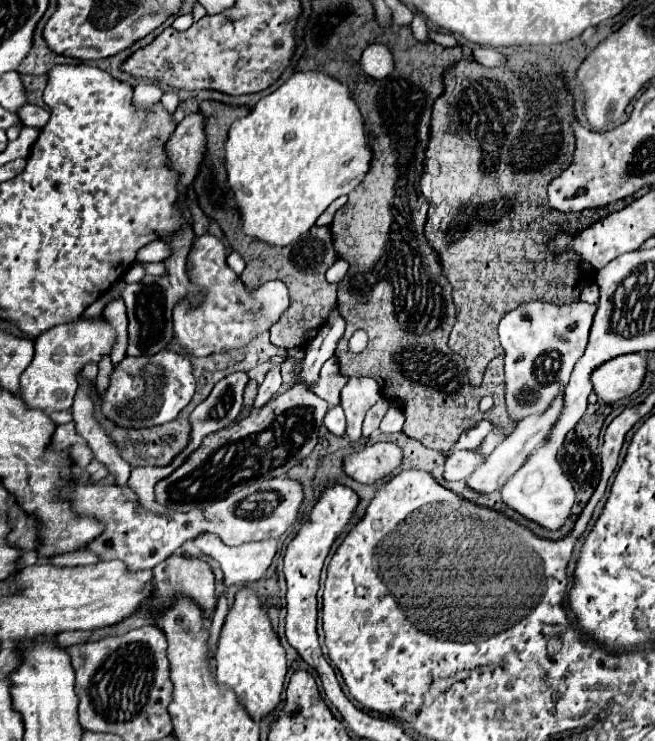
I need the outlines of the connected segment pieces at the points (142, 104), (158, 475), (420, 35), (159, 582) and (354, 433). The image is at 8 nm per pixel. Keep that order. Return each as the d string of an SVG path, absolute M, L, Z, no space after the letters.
M140 82L134 88L134 104L138 108L150 108L160 100L162 94L164 94L164 90L158 88L156 82Z
M180 456L174 458L172 464L164 466L164 468L134 468L132 470L132 476L128 480L128 486L138 494L140 498L140 504L148 510L154 510L154 512L164 512L164 508L160 508L154 500L154 486L158 484L158 480L164 480L166 476L170 476L170 472L174 472L174 468L178 468L178 460L182 460Z
M414 14L414 20L412 20L410 28L412 28L412 34L414 34L420 42L428 42L428 24L426 24L426 20L424 20L422 16Z
M174 554L174 556L168 556L162 564L158 564L158 568L152 570L154 572L154 586L156 586L156 596L152 598L150 606L148 608L154 608L154 612L158 612L162 606L166 606L178 592L186 594L188 598L196 600L200 604L200 608L204 610L204 614L212 614L214 612L214 606L216 606L216 594L214 594L214 574L208 566L206 560L202 558L186 558L182 554Z
M350 378L346 382L346 386L340 392L340 404L346 412L346 420L348 420L348 428L346 428L346 436L356 442L362 436L362 420L366 416L366 412L380 400L380 390L378 384L374 384L374 380L370 378Z

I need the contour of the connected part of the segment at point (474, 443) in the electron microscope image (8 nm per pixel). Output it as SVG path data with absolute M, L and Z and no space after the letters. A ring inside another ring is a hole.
M488 420L478 422L474 428L462 432L460 440L456 442L456 448L458 448L458 450L478 450L478 446L480 446L482 440L490 434L490 430L492 430L492 424L490 424Z

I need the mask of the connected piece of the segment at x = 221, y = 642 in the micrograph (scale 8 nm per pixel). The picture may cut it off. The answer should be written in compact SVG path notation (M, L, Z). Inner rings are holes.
M248 586L236 592L234 604L220 630L214 660L218 666L216 680L236 692L240 704L254 720L268 716L280 704L282 684L286 676L286 654L278 640L278 634L272 630L268 610L264 608L258 594Z

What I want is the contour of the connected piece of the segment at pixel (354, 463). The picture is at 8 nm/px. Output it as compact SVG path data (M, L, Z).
M378 442L370 448L350 452L344 456L344 472L362 484L374 484L376 480L388 476L394 468L402 464L402 450L390 442Z

